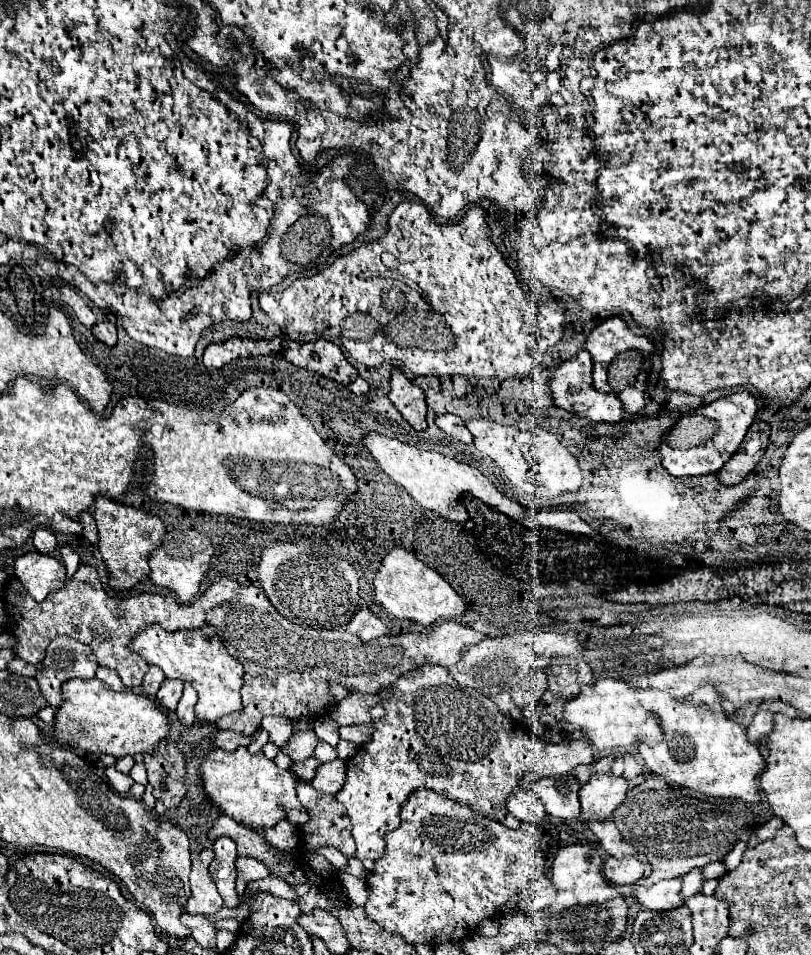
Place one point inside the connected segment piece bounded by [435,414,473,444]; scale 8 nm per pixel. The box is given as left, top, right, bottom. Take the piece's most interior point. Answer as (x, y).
(452, 426)

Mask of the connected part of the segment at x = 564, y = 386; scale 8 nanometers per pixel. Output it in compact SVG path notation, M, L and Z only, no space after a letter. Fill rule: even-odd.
M579 350L577 356L573 356L571 360L565 360L559 368L553 370L553 374L549 376L549 390L551 396L555 398L555 404L563 410L571 410L577 416L585 416L591 418L593 422L609 422L615 424L617 420L623 418L623 406L617 394L603 394L593 390L591 386L591 372L593 372L593 360L591 354L587 350Z

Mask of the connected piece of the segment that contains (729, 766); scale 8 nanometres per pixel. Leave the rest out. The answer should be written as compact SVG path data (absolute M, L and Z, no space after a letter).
M635 678L627 680L641 698L641 702L653 710L665 730L665 740L657 746L639 744L639 754L651 774L663 776L673 786L683 786L697 790L711 798L739 798L751 804L761 802L757 780L765 770L765 762L759 754L759 748L747 742L745 730L729 720L721 710L719 694L713 688L699 688L693 694L693 700L675 700L669 692L659 692L649 686L641 688Z

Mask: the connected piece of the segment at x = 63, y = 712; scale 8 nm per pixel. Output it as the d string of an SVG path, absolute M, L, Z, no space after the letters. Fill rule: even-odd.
M67 680L61 688L63 704L55 712L53 738L65 748L75 744L89 754L111 754L123 758L127 754L151 754L153 748L167 736L169 722L165 712L153 698L135 694L131 690L113 692L101 680Z

